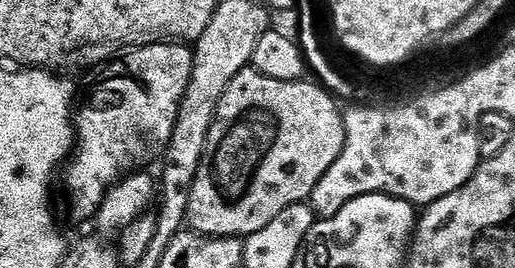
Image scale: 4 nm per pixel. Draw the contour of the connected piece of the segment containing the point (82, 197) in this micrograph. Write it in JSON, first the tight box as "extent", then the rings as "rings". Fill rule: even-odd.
{"extent":[64,43,193,221],"rings":[[[161,43],[159,45],[137,45],[127,50],[128,57],[136,64],[136,70],[131,73],[126,66],[120,65],[117,69],[112,69],[105,75],[104,81],[100,81],[88,93],[88,98],[84,101],[81,109],[77,108],[74,113],[74,158],[76,161],[69,160],[67,162],[68,170],[64,173],[64,193],[68,196],[68,213],[76,221],[89,221],[95,218],[96,212],[102,207],[102,203],[106,199],[108,193],[113,189],[118,181],[129,176],[133,171],[140,171],[145,168],[144,164],[152,157],[152,149],[156,153],[163,154],[168,148],[170,139],[174,135],[174,127],[178,119],[178,111],[180,104],[184,98],[186,87],[190,83],[190,75],[192,74],[192,54],[193,50],[184,43]]]}

